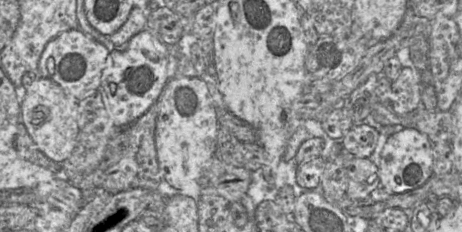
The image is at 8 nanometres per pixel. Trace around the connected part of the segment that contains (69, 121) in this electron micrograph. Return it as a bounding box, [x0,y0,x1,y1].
[20,77,79,164]

